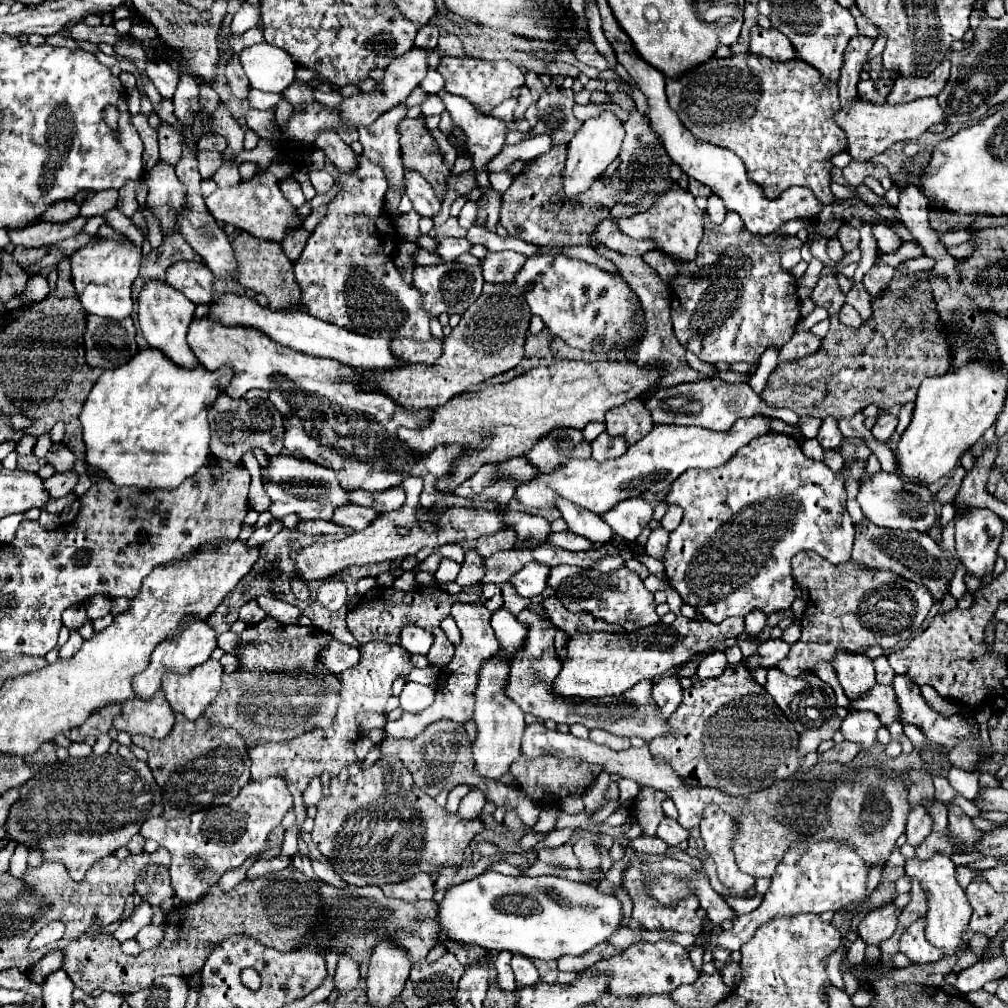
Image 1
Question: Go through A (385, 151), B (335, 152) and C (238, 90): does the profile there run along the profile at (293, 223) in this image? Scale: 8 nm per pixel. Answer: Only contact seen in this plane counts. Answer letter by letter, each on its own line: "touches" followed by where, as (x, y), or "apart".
A: apart
B: apart
C: apart

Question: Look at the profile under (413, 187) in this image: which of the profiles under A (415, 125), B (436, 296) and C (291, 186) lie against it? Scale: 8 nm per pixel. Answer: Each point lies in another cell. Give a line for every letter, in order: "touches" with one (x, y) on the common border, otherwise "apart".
A: touches (427, 183)
B: apart
C: apart

